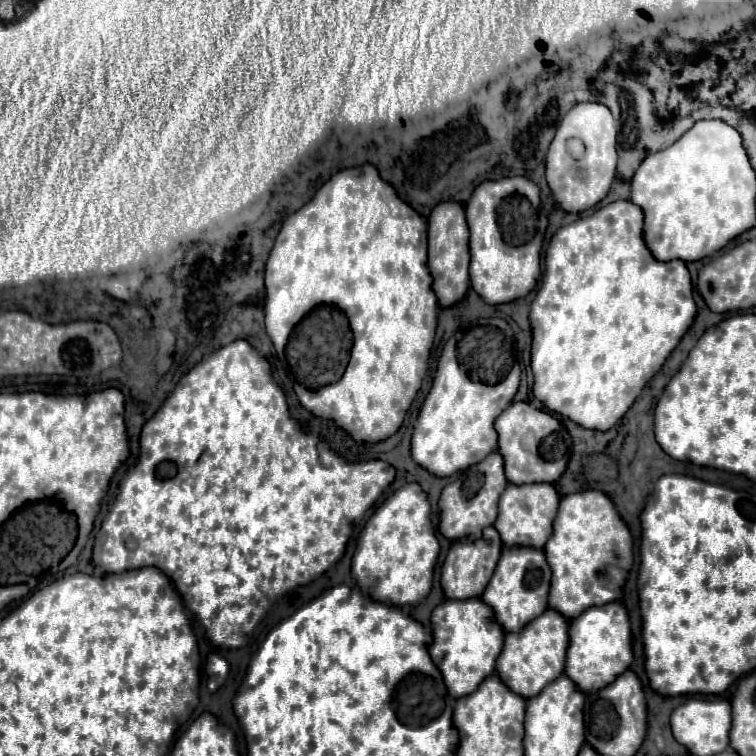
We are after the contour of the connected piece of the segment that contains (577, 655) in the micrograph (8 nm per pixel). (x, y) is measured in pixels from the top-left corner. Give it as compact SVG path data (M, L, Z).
M622 602L594 606L570 622L570 646L566 652L566 676L570 676L582 692L596 692L612 684L632 664L632 630L630 616Z

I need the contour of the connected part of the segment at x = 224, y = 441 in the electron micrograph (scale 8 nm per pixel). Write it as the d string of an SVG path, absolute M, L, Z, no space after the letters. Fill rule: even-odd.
M234 340L228 346L214 350L200 364L196 364L186 376L182 376L174 392L162 404L162 408L144 424L142 434L140 434L140 446L142 446L142 452L140 452L138 464L124 476L118 498L112 504L106 516L106 522L102 522L100 532L96 534L96 562L94 564L96 566L100 564L104 572L108 574L134 570L142 566L160 568L164 574L168 574L174 580L186 606L202 622L210 642L214 642L220 648L240 648L248 642L248 636L258 624L258 614L254 614L254 610L256 606L261 608L258 602L262 600L262 594L269 597L282 596L298 586L312 582L322 572L326 572L332 564L336 564L344 556L352 526L358 520L356 516L362 516L360 510L366 510L366 502L376 502L378 496L384 492L384 488L388 488L394 480L394 468L388 462L382 462L382 460L348 462L340 458L338 454L334 454L330 448L322 446L322 440L318 436L306 434L290 418L286 396L280 390L280 386L272 380L270 362L264 356L260 356L250 346L248 340Z

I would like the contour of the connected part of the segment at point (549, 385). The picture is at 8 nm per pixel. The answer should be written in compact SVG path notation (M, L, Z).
M616 200L594 214L586 218L578 218L576 222L562 226L550 240L548 250L546 250L546 270L542 278L542 286L538 290L536 300L532 302L530 308L530 324L532 324L532 372L534 372L534 396L542 400L548 410L558 412L576 424L584 428L596 428L596 430L608 430L612 428L624 414L626 410L634 404L634 400L640 396L642 388L646 382L662 368L670 352L678 346L680 338L686 334L686 330L692 326L694 316L696 316L696 302L692 296L692 278L686 268L686 262L682 260L670 260L670 262L660 262L652 256L644 242L644 212L630 200Z

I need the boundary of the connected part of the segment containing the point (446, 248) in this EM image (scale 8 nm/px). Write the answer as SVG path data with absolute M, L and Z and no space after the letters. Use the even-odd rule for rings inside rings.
M440 202L434 206L428 218L428 268L434 278L434 292L440 300L440 306L450 306L458 302L468 290L468 224L464 206L460 202Z

